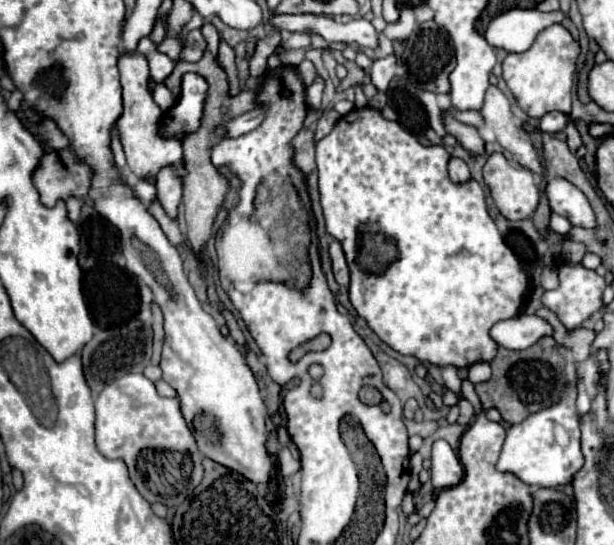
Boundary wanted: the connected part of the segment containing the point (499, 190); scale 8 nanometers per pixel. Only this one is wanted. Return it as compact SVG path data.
M493 153L483 167L483 181L499 213L511 221L529 219L539 203L539 189L531 171L513 167L501 153Z

